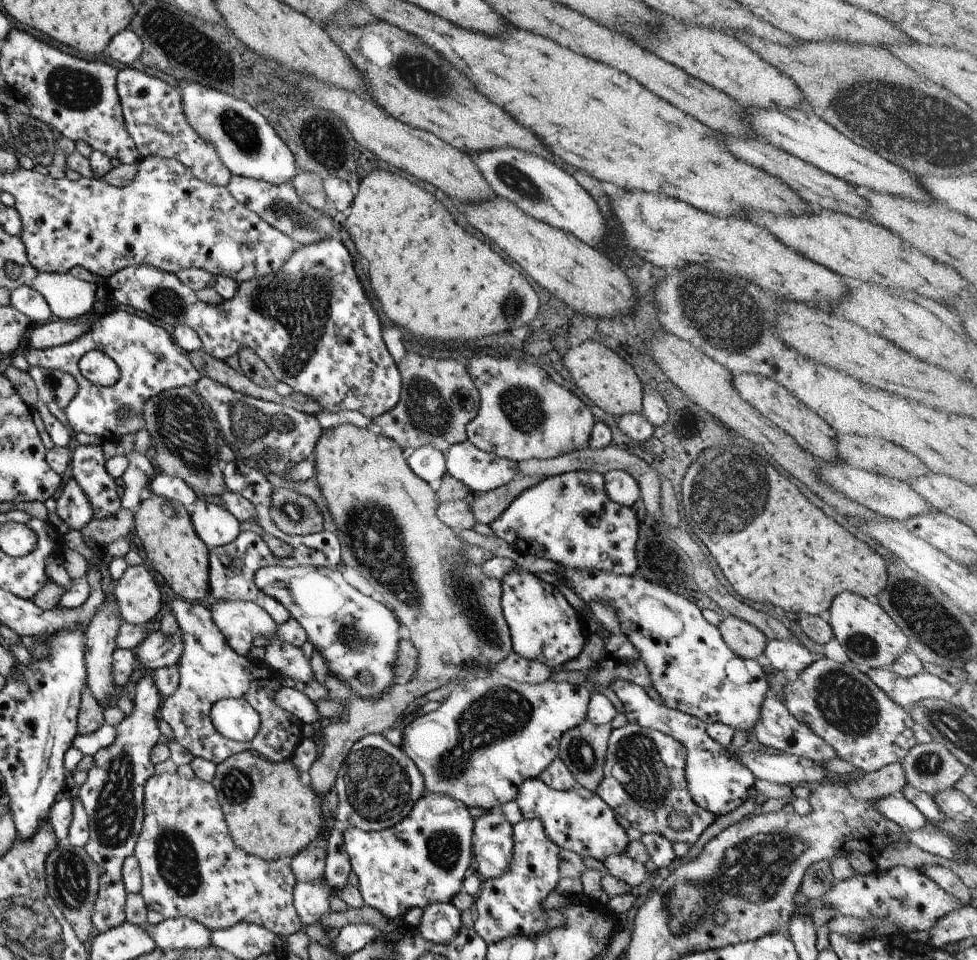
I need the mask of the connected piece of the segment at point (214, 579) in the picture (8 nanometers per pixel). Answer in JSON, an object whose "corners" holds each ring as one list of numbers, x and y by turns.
{"corners":[[251,531,241,532,233,542,225,546,217,546,212,550,208,550,207,562,209,562,209,595,216,600,243,600,253,602,260,608,263,608,271,619,277,624,283,624,290,617,287,610,269,596,257,590,254,584,255,572,262,567,270,565,278,565,280,561,269,552,267,544,263,542,263,538,259,534]]}

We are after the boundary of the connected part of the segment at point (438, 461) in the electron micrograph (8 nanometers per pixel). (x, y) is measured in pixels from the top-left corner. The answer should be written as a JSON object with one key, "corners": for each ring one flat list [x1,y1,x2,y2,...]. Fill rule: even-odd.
{"corners":[[431,444,414,449,407,458,406,464,414,476,421,478,432,487,436,487,439,480,446,474,444,456]]}

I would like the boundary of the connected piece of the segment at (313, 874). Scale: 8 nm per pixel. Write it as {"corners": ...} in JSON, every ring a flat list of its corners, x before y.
{"corners":[[309,844,307,848,299,850,293,858,291,858,291,874,295,878,295,882,305,882,313,884,313,882,321,882,324,870,325,850,321,846,313,846]]}

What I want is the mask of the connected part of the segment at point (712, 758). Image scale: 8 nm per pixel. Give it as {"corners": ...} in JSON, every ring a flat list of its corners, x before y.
{"corners":[[615,680,609,689,623,705,628,723,667,734,685,748,686,762,683,776,685,776,687,792,693,803,697,804,699,808,711,812,717,818,735,810,745,802,748,798,747,791,753,787,755,780,753,774,737,758,733,758,725,747,710,740,705,733,706,726,697,718,656,704,649,699,641,687,631,684,631,682]]}

